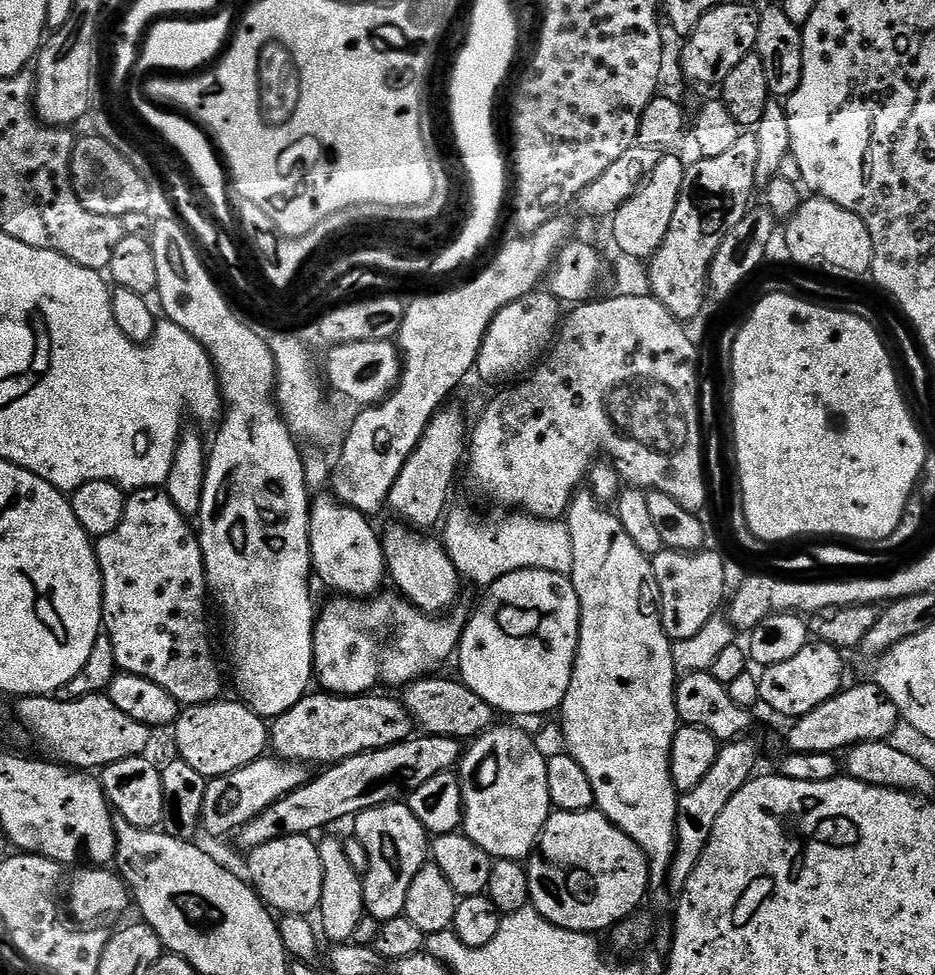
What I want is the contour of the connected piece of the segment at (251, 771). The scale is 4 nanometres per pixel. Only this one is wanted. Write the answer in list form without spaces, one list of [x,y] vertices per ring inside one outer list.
[[[265,754],[254,762],[242,766],[242,770],[234,770],[230,774],[213,776],[206,786],[206,798],[202,801],[200,815],[201,829],[212,836],[224,836],[227,832],[239,833],[258,814],[262,814],[274,802],[286,798],[294,790],[308,783],[310,772],[305,765],[293,764],[291,760],[282,760],[275,754]]]

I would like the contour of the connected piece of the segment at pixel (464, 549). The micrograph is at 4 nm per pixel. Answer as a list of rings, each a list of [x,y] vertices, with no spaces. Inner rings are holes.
[[[466,509],[449,511],[443,521],[444,536],[442,543],[454,566],[465,581],[487,586],[508,572],[518,570],[550,570],[551,572],[572,571],[572,543],[567,527],[560,526],[556,532],[556,541],[552,541],[549,521],[538,520],[527,514],[512,514],[509,520],[492,520],[489,524],[480,524],[476,516]]]

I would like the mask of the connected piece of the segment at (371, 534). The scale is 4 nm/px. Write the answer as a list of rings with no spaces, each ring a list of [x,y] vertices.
[[[325,494],[311,501],[308,510],[308,541],[312,555],[312,571],[315,579],[321,580],[328,588],[333,588],[333,593],[344,598],[371,598],[381,591],[386,584],[386,565],[384,563],[384,546],[381,533],[372,529],[372,524],[367,515],[348,508],[341,504],[335,496]]]

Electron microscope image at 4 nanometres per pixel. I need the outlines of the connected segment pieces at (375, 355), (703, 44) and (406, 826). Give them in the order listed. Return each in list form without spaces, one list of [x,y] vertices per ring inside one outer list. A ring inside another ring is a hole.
[[[392,340],[334,344],[327,351],[328,361],[324,368],[322,364],[323,375],[326,380],[328,375],[328,380],[338,395],[353,400],[356,406],[381,404],[395,392],[397,384],[400,383],[400,350]]]
[[[721,2],[717,8],[710,10],[702,22],[683,41],[684,49],[680,52],[680,68],[688,80],[696,84],[719,85],[755,49],[758,38],[758,16],[744,4]]]
[[[407,803],[383,804],[354,817],[355,839],[362,842],[368,859],[368,869],[362,874],[364,882],[365,913],[381,922],[393,920],[404,914],[406,894],[410,894],[410,882],[430,860],[430,834],[414,818]]]

